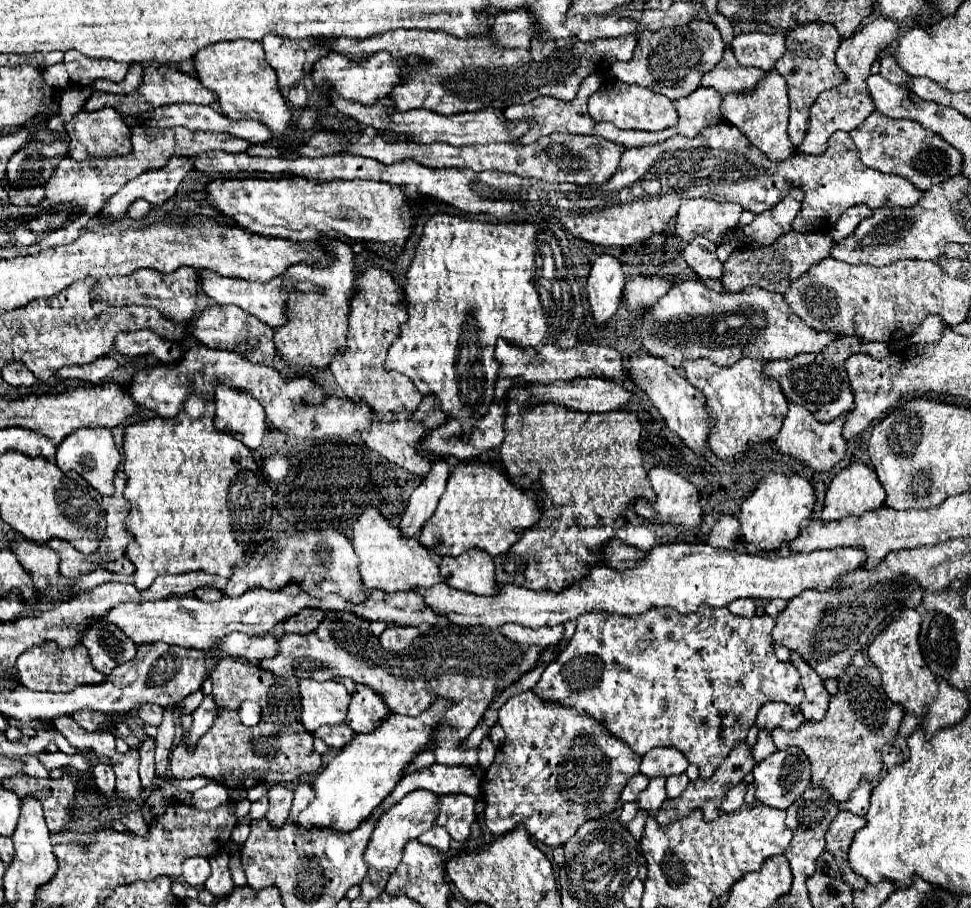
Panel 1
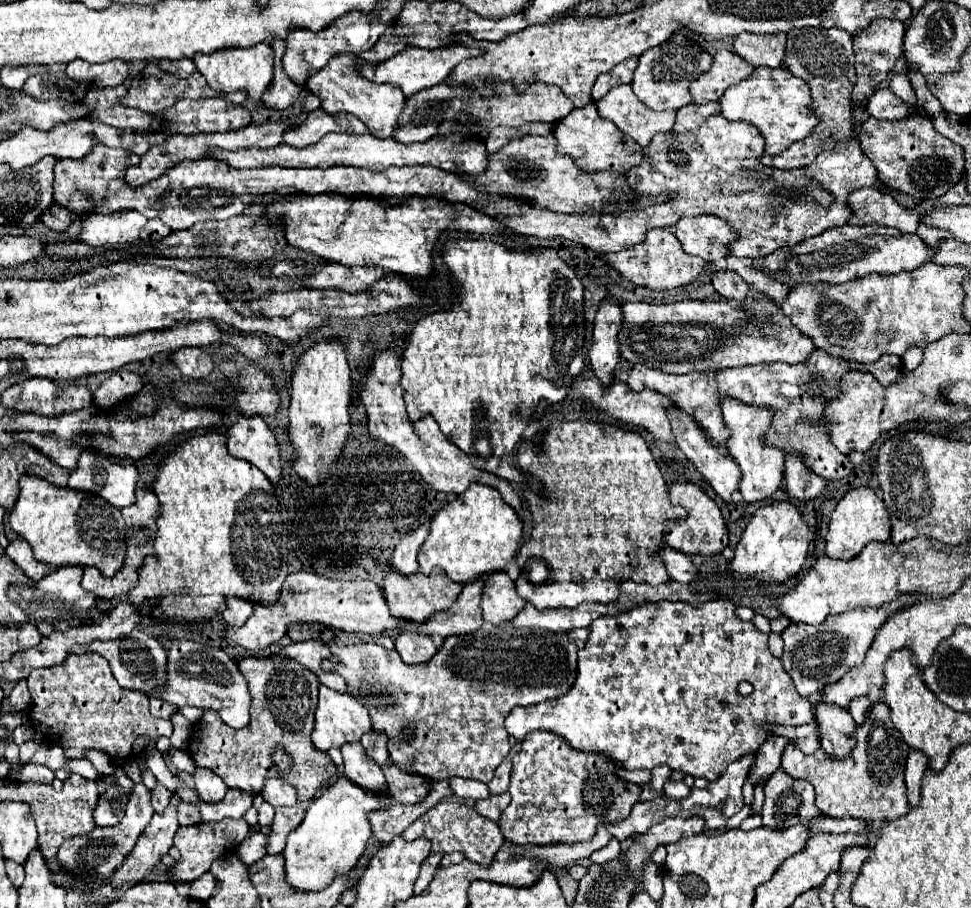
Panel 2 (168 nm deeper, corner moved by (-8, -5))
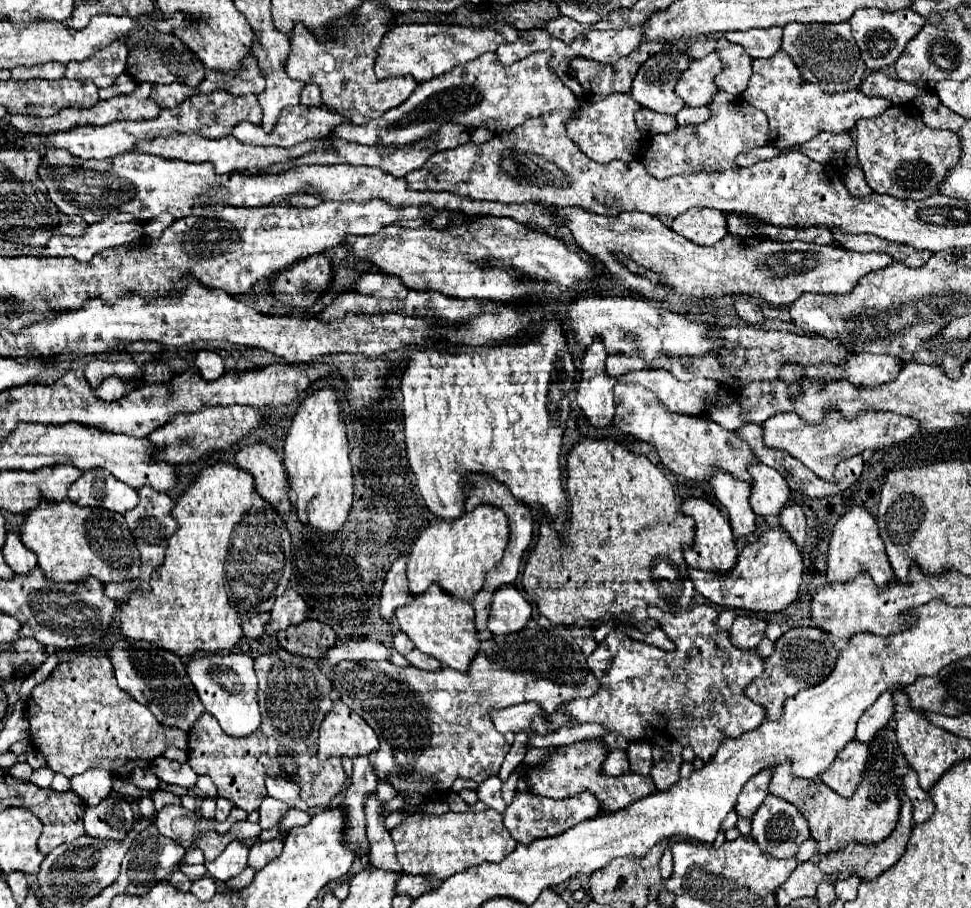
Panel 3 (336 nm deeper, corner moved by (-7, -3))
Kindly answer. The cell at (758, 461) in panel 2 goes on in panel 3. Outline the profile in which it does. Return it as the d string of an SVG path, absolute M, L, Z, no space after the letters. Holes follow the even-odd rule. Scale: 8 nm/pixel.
M753 465L749 467L749 473L755 479L751 489L751 507L755 515L777 517L783 511L783 507L787 507L793 501L789 485L785 483L779 471L767 465Z

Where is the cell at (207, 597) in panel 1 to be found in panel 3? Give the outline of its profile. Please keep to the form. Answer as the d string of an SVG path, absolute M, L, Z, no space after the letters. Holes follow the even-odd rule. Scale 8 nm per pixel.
M261 613L261 615L253 615L251 619L245 619L243 621L245 637L259 639L265 633L265 623L269 623L269 613Z

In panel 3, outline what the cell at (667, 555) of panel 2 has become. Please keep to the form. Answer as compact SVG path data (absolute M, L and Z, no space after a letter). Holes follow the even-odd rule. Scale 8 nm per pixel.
M777 529L767 531L757 541L745 545L739 553L737 565L727 575L719 577L717 573L707 573L699 569L689 569L689 575L697 591L721 609L781 613L797 599L803 577L803 559L793 541L783 533L783 529Z

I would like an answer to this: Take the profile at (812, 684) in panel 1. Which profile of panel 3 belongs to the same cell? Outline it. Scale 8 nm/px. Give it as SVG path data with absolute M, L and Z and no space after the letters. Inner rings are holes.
M859 741L847 743L847 747L829 765L829 771L821 775L823 783L837 791L841 797L853 797L861 783L861 775L867 767L867 745Z

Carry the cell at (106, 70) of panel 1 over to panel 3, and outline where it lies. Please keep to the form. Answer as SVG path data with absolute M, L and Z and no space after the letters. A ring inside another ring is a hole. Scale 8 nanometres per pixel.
M111 43L109 47L95 51L85 61L67 63L65 77L67 79L89 79L97 87L109 87L125 71L127 53L129 53L127 45Z

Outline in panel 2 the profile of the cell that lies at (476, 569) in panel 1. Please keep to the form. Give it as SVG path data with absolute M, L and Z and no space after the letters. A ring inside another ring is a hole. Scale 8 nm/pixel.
M498 571L498 573L488 573L486 575L486 585L482 591L482 611L484 611L484 621L490 623L500 623L510 617L514 617L522 607L524 599L516 595L514 583L508 577L508 573Z

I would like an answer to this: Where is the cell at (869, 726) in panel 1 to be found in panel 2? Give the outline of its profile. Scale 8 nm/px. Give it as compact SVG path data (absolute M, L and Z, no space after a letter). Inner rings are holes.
M876 701L866 713L862 725L854 727L856 745L850 757L830 757L822 751L806 755L792 743L782 753L782 769L792 777L810 781L816 789L816 807L828 817L858 817L864 821L884 821L902 817L908 813L904 765L910 747L902 743L902 737L890 721L890 707L884 701Z

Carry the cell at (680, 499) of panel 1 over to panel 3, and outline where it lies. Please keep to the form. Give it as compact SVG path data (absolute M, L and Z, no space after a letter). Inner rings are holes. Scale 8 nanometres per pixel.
M685 499L681 505L683 515L689 515L695 519L697 523L697 533L695 533L695 543L693 549L685 549L685 561L691 569L703 569L703 571L711 571L711 573L727 573L735 567L737 563L737 547L735 547L735 539L731 533L731 525L729 521L721 515L721 511L717 507L713 507L709 501L705 499Z

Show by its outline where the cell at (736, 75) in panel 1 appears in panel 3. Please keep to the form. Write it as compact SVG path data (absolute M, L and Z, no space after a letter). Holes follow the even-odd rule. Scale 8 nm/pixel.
M715 51L699 61L689 63L675 85L675 91L685 101L685 105L701 107L711 101L711 97L719 91L715 85L715 75L721 71L721 67L723 65Z

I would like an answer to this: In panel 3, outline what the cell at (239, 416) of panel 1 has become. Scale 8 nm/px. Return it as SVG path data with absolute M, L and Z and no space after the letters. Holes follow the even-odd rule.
M247 443L235 455L237 467L251 473L255 479L255 491L283 517L291 511L287 497L287 473L279 455L261 443Z

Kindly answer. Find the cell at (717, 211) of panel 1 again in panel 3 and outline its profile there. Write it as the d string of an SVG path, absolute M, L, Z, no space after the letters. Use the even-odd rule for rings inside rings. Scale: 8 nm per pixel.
M689 209L673 221L671 229L697 245L713 245L727 233L725 215L713 209Z

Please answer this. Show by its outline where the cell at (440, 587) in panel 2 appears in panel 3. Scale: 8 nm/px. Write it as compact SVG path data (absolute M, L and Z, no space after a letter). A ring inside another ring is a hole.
M431 585L423 595L415 597L413 603L397 609L397 621L403 633L413 641L413 645L441 661L445 667L457 669L461 673L469 671L471 661L479 653L479 637L475 627L475 611L471 603L447 595L445 591Z

